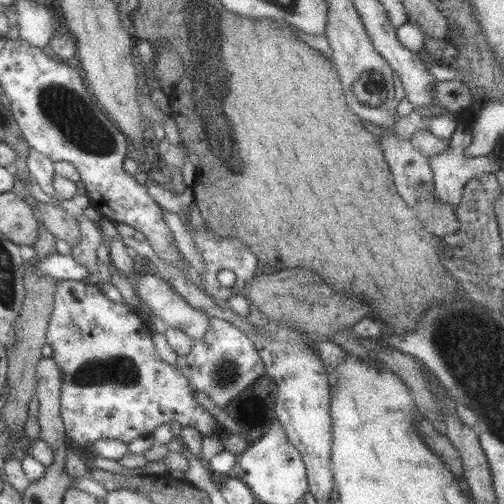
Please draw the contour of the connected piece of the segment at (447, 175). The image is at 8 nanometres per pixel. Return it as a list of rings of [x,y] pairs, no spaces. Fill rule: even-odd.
[[[458,123],[454,132],[454,138],[451,141],[450,148],[447,151],[439,152],[429,159],[429,165],[434,173],[434,188],[435,192],[442,202],[447,202],[453,206],[454,213],[462,200],[466,183],[481,174],[490,174],[500,169],[502,160],[494,153],[487,154],[481,157],[466,157],[464,149],[467,144],[472,142],[473,133],[470,128],[464,126],[463,123]]]

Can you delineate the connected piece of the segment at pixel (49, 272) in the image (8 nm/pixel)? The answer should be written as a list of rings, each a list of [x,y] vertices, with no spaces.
[[[57,250],[38,264],[38,271],[46,277],[59,280],[79,280],[90,276],[88,269],[76,263],[72,255],[64,255]]]

